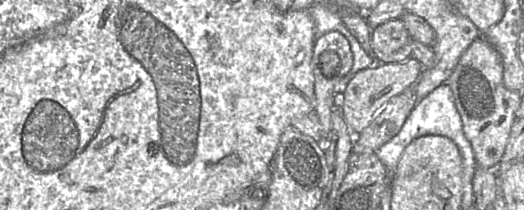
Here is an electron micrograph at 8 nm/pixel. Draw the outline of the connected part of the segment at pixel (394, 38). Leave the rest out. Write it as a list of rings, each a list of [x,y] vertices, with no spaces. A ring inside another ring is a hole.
[[[402,19],[387,21],[371,30],[373,57],[379,63],[401,63],[412,57],[412,37]]]

